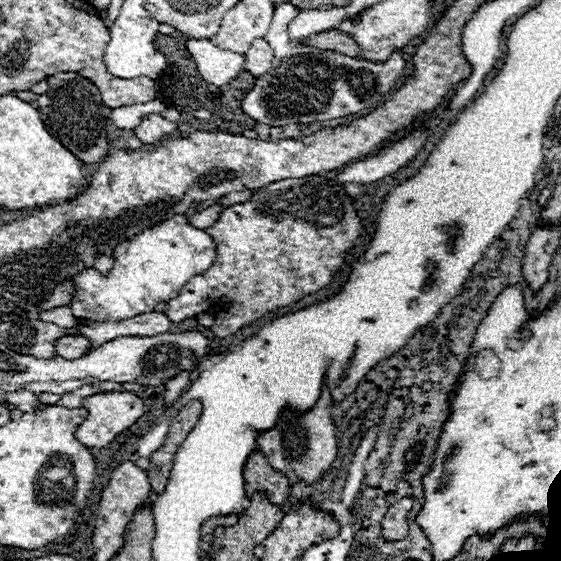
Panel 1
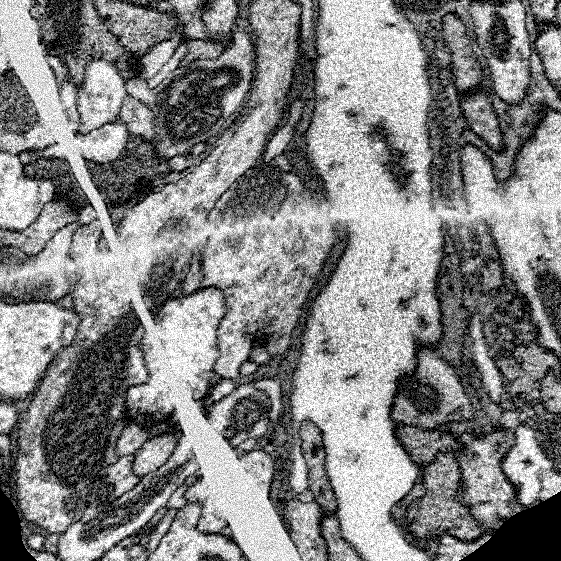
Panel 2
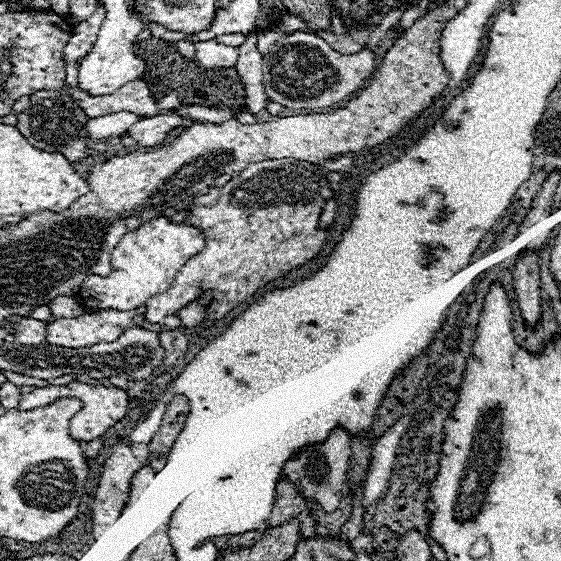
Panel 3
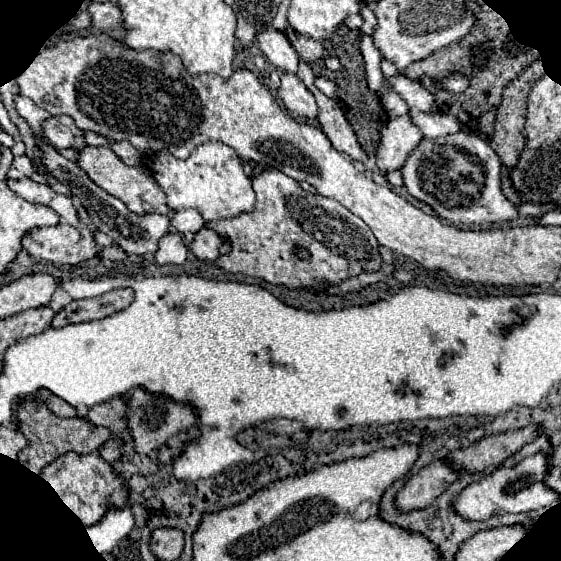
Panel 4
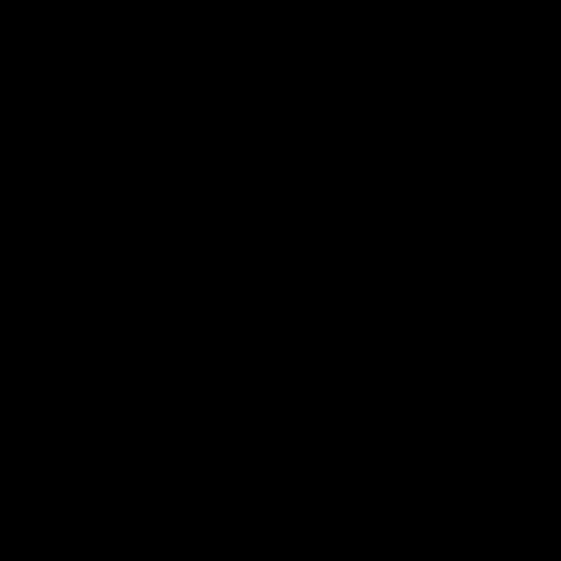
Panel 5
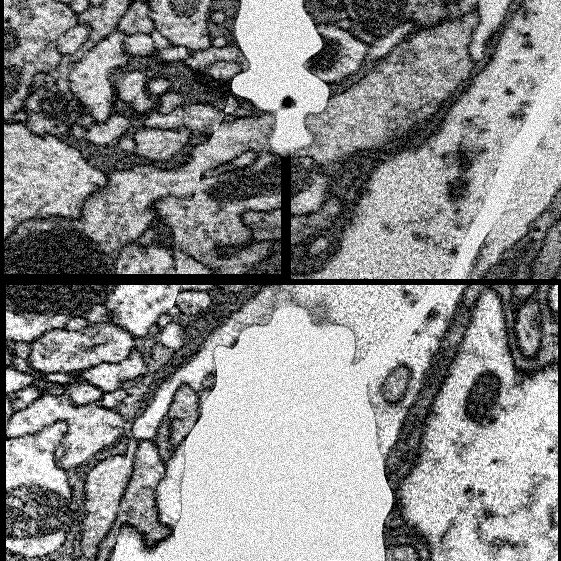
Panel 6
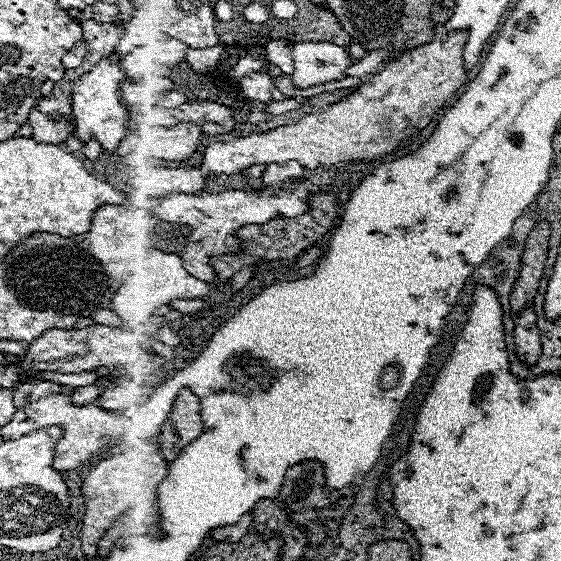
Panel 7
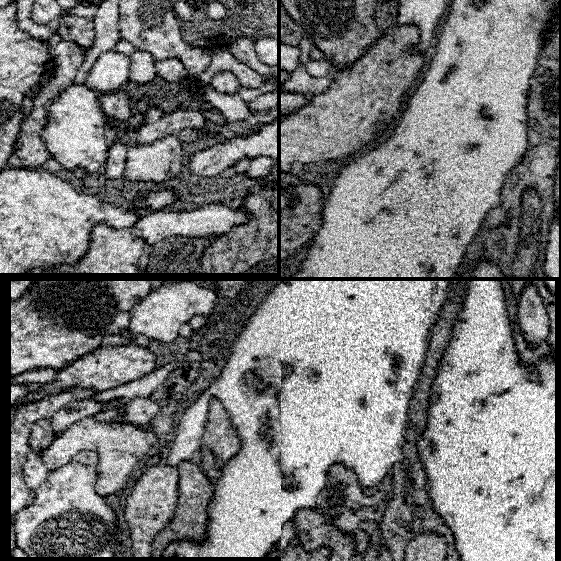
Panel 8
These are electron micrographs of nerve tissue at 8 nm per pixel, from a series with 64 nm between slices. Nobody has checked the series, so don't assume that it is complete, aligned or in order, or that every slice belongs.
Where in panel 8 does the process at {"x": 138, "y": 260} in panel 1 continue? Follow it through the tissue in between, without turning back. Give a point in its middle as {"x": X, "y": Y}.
{"x": 160, "y": 317}

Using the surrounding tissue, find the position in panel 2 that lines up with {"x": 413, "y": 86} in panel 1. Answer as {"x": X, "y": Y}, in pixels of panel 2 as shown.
{"x": 268, "y": 48}

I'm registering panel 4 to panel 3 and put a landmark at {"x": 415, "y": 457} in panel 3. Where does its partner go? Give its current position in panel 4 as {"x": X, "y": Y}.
{"x": 234, "y": 484}

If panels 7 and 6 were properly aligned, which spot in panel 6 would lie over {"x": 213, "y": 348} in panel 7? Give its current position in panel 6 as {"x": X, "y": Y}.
{"x": 210, "y": 343}

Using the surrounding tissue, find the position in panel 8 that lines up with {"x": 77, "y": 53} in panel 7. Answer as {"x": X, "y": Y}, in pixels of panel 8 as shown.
{"x": 50, "y": 71}

